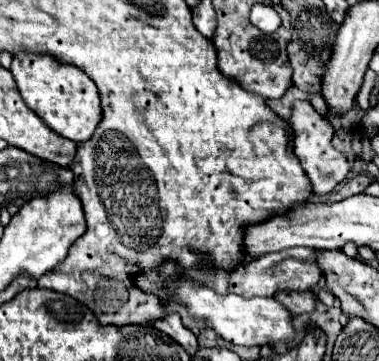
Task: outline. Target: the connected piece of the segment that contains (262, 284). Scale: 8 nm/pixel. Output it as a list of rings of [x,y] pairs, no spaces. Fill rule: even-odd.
[[[293,247],[293,249],[283,249],[277,253],[267,253],[259,259],[247,261],[243,265],[237,265],[231,271],[231,281],[229,281],[229,293],[237,293],[241,297],[273,297],[275,291],[279,289],[293,289],[293,291],[309,291],[313,289],[321,279],[323,271],[317,265],[319,249],[307,249],[307,247]]]

